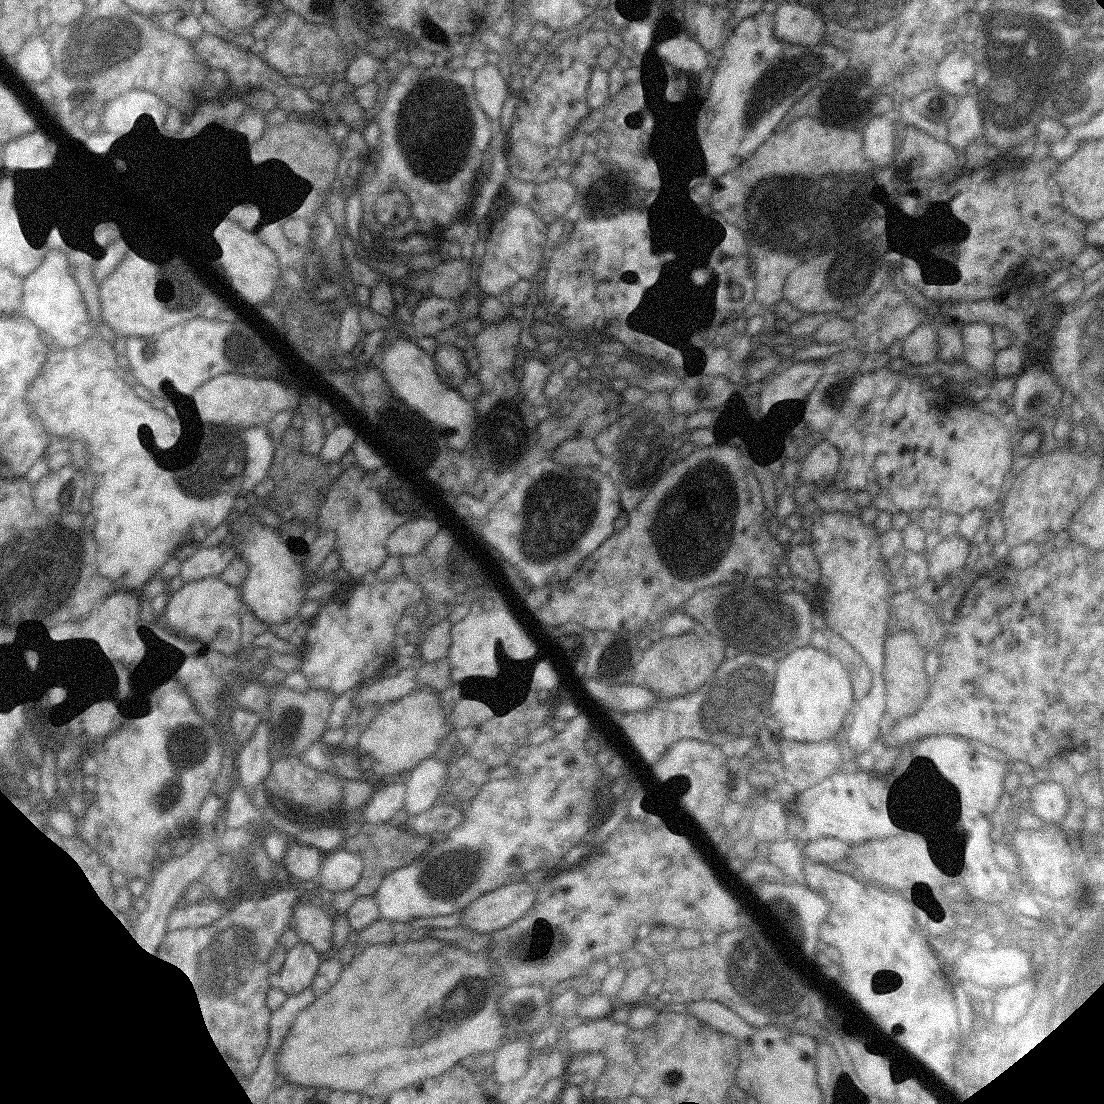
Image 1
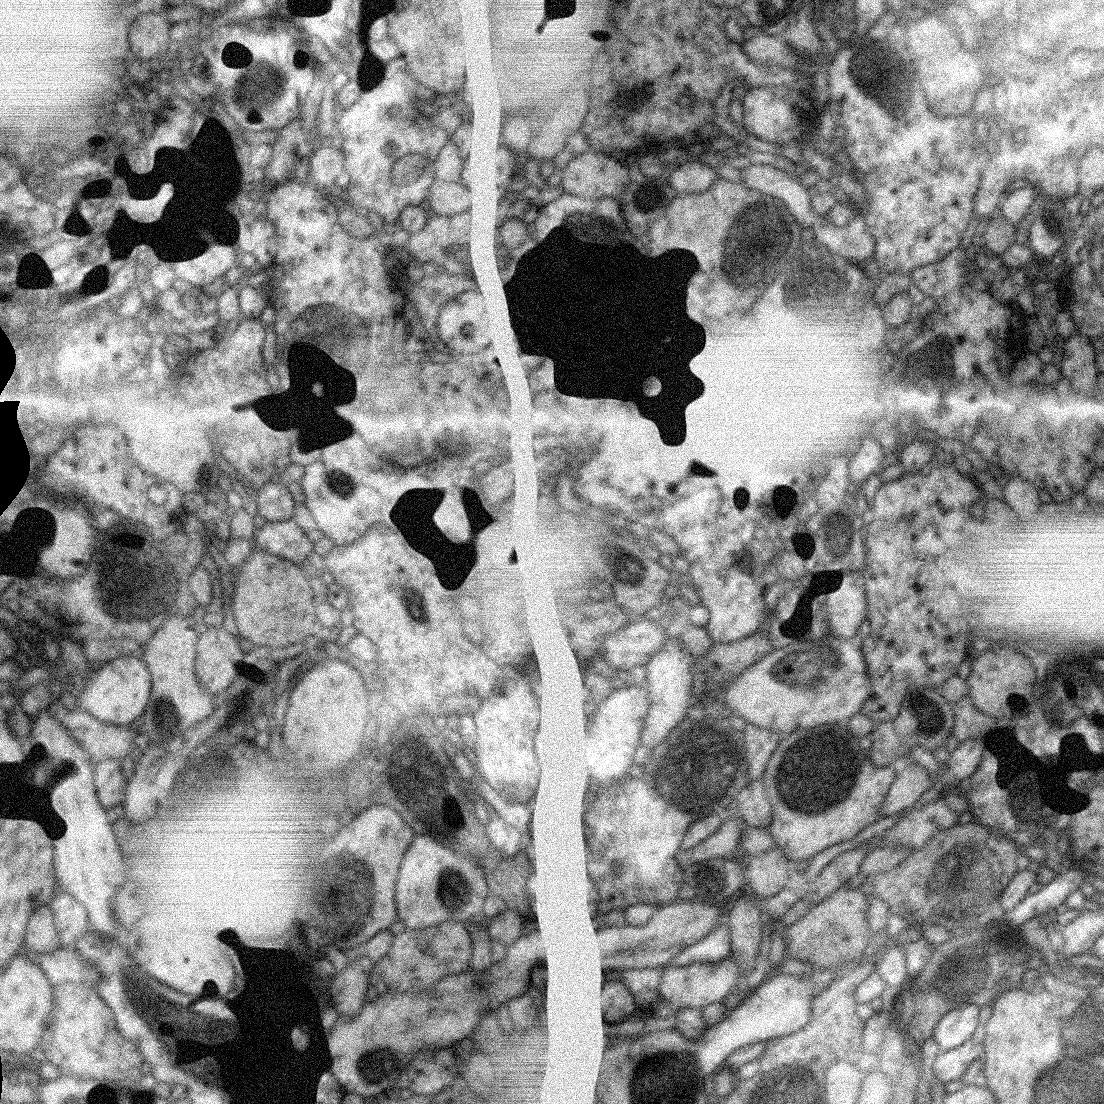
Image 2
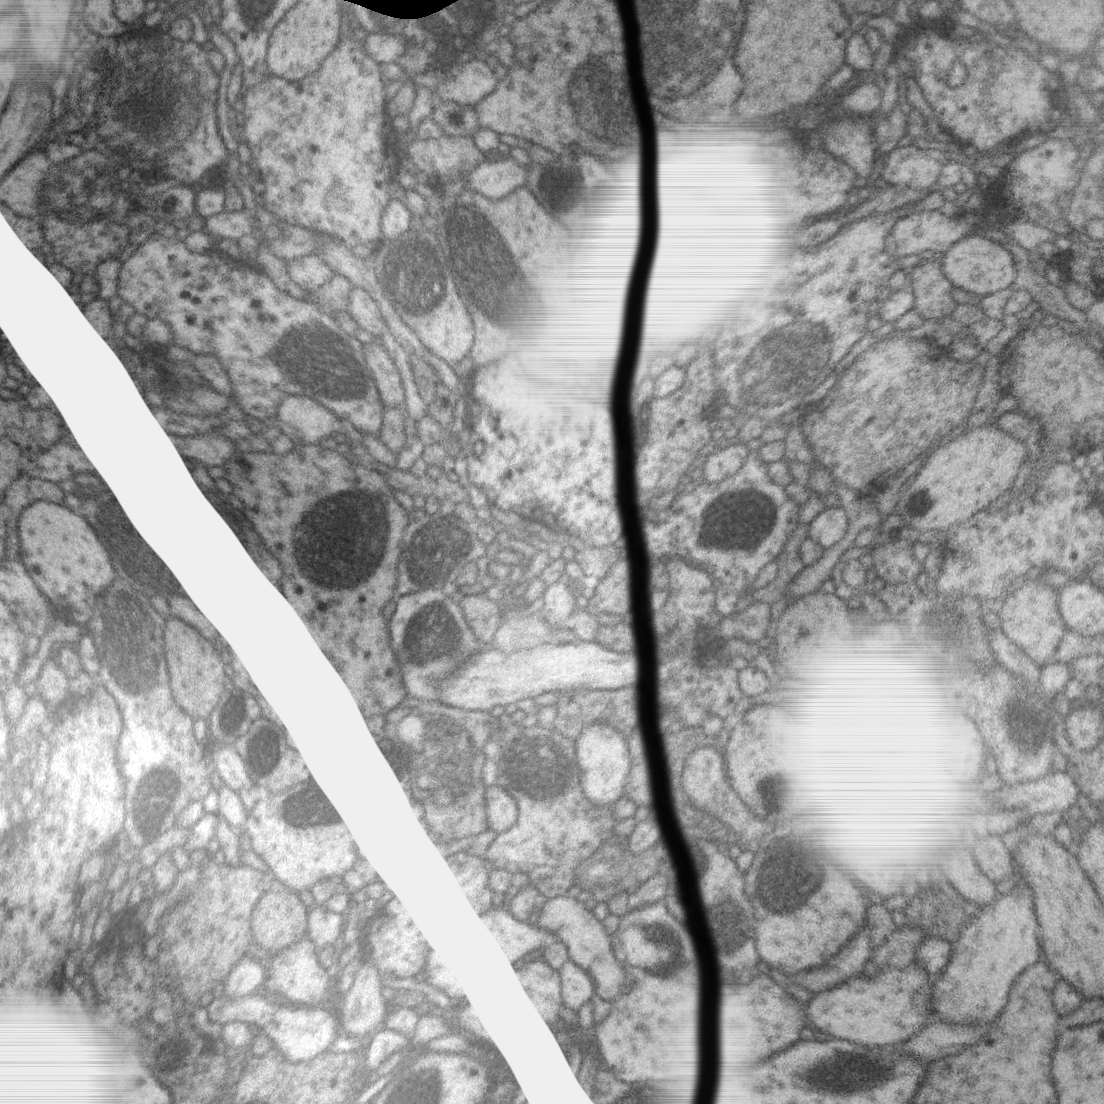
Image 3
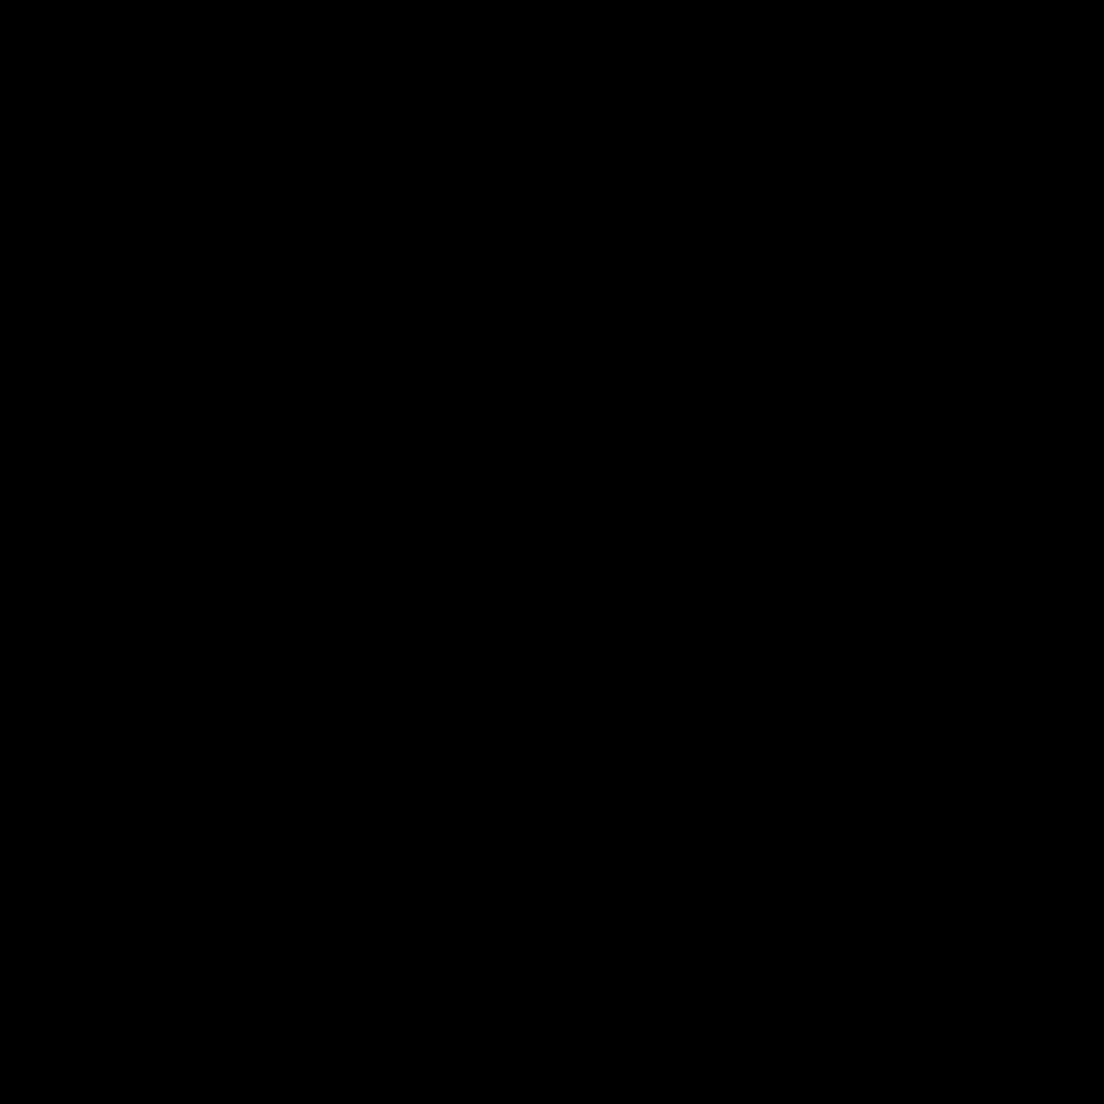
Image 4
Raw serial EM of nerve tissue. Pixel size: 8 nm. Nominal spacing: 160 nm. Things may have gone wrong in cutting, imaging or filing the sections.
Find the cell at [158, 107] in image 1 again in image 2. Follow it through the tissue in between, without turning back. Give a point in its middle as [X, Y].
[119, 693]

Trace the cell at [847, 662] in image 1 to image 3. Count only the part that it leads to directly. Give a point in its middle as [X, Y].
[29, 488]

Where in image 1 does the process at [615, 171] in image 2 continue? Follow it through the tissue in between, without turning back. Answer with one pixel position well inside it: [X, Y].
[801, 26]

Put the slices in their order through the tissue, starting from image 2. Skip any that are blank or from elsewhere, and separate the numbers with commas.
2, 3, 1

